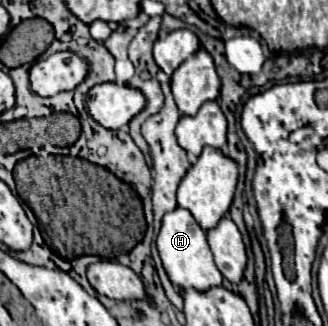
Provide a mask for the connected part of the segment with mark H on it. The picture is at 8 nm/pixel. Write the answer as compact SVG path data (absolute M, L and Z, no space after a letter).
M176 208L162 218L162 228L156 238L156 246L158 246L158 254L162 258L164 270L170 278L170 282L174 284L174 288L178 288L178 290L194 288L198 292L206 292L212 286L222 286L224 278L214 264L212 252L206 242L206 232L194 222L194 218L188 210Z

